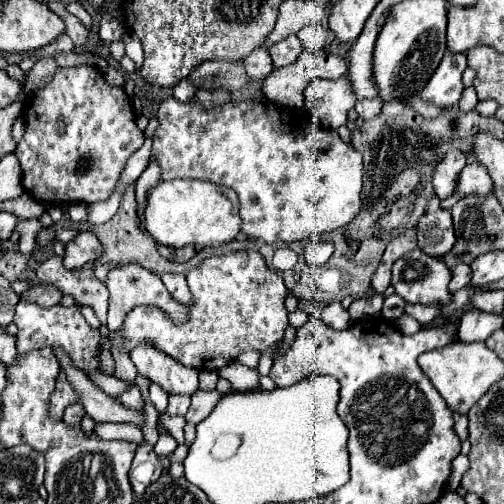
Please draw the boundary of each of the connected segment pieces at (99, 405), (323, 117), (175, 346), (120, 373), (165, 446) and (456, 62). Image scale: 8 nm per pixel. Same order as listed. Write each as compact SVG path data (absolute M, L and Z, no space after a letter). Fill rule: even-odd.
M54 348L54 354L56 354L60 368L64 370L70 386L76 388L76 394L80 396L80 404L84 406L84 410L90 414L90 418L94 422L106 420L106 422L130 422L136 426L144 424L142 414L136 414L134 410L120 406L108 394L104 394L100 388L96 388L92 384L92 380L88 380L88 376L80 374L80 370L76 366L72 366L72 360L68 358L68 354L62 348Z
M346 74L338 80L312 80L304 90L304 109L331 130L346 126L354 102Z
M246 250L208 258L188 270L186 280L192 292L186 322L176 324L164 310L160 312L158 306L138 306L126 316L122 328L110 332L108 338L118 338L128 354L146 342L176 362L188 368L198 368L200 364L202 370L220 370L232 364L242 352L258 350L262 354L284 340L284 330L290 326L284 308L288 290L282 276L270 272L260 252Z
M110 342L112 344L112 354L114 354L114 362L116 362L116 372L114 376L122 382L128 382L128 384L136 384L136 368L130 360L128 354L120 352L120 348L116 348L116 342Z
M160 432L160 438L158 438L154 450L158 454L172 454L176 450L176 446L178 446L178 442L168 432Z
M446 54L430 78L430 82L420 92L426 100L432 100L436 106L454 106L460 100L460 94L464 90L462 84L462 72L466 70L468 60L464 54Z

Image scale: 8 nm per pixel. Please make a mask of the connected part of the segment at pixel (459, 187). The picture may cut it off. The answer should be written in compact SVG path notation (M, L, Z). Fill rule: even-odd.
M468 164L456 182L456 194L460 196L488 196L492 192L492 180L488 180L488 172L478 164Z

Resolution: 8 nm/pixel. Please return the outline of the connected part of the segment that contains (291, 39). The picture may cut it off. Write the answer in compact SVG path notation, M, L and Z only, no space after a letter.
M288 36L286 40L276 42L276 46L272 46L268 52L272 56L274 68L282 68L296 62L302 50L304 50L304 44L298 40L298 36Z

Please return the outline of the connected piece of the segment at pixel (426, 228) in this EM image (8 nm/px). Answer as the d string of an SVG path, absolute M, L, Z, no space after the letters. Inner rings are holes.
M436 210L428 212L418 220L418 248L422 252L428 252L428 256L442 256L448 252L454 242L454 228L452 228L452 216L450 210Z

